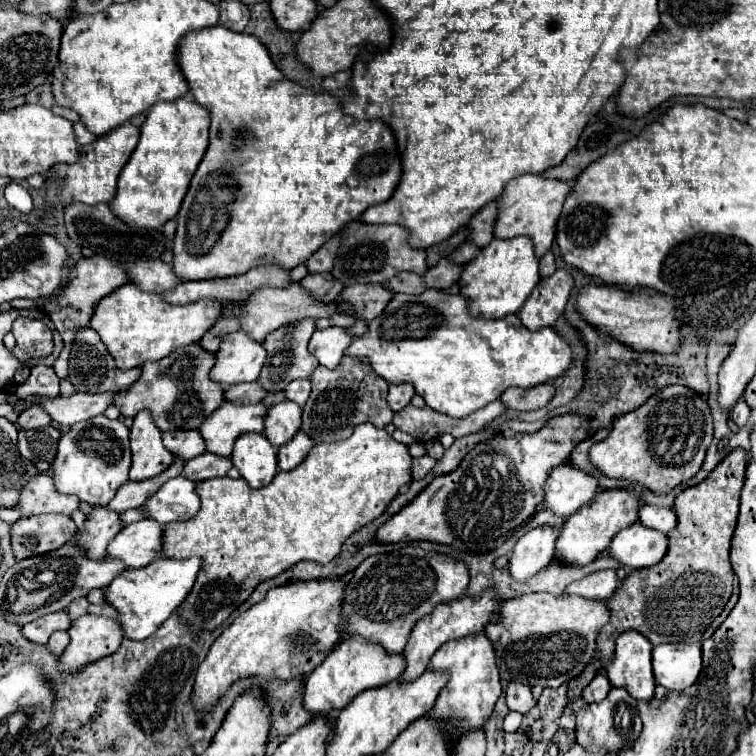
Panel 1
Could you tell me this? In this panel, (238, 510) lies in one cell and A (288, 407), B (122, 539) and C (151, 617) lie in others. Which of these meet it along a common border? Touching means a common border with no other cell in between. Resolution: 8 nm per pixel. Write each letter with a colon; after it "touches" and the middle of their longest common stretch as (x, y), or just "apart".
A: apart
B: touches (162, 540)
C: touches (195, 577)

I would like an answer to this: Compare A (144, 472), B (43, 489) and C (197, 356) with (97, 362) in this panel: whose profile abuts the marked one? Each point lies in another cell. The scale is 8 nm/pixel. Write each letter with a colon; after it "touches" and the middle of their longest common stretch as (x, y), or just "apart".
A: apart
B: apart
C: touches (136, 380)

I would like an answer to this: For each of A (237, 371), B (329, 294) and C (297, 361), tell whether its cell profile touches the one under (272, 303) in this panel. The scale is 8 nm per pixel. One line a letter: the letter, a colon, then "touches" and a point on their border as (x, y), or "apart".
A: touches (251, 336)
B: touches (316, 296)
C: touches (286, 324)

